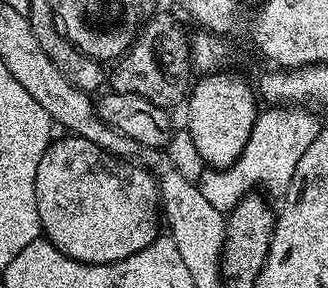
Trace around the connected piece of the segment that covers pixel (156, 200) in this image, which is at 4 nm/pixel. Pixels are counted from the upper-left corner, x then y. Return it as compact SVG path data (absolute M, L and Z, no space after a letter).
M90 136L55 137L50 147L40 156L40 168L36 168L36 208L40 212L41 233L47 242L77 262L108 264L119 262L152 244L159 237L160 195L155 175L142 166L121 162L106 150L101 150Z

